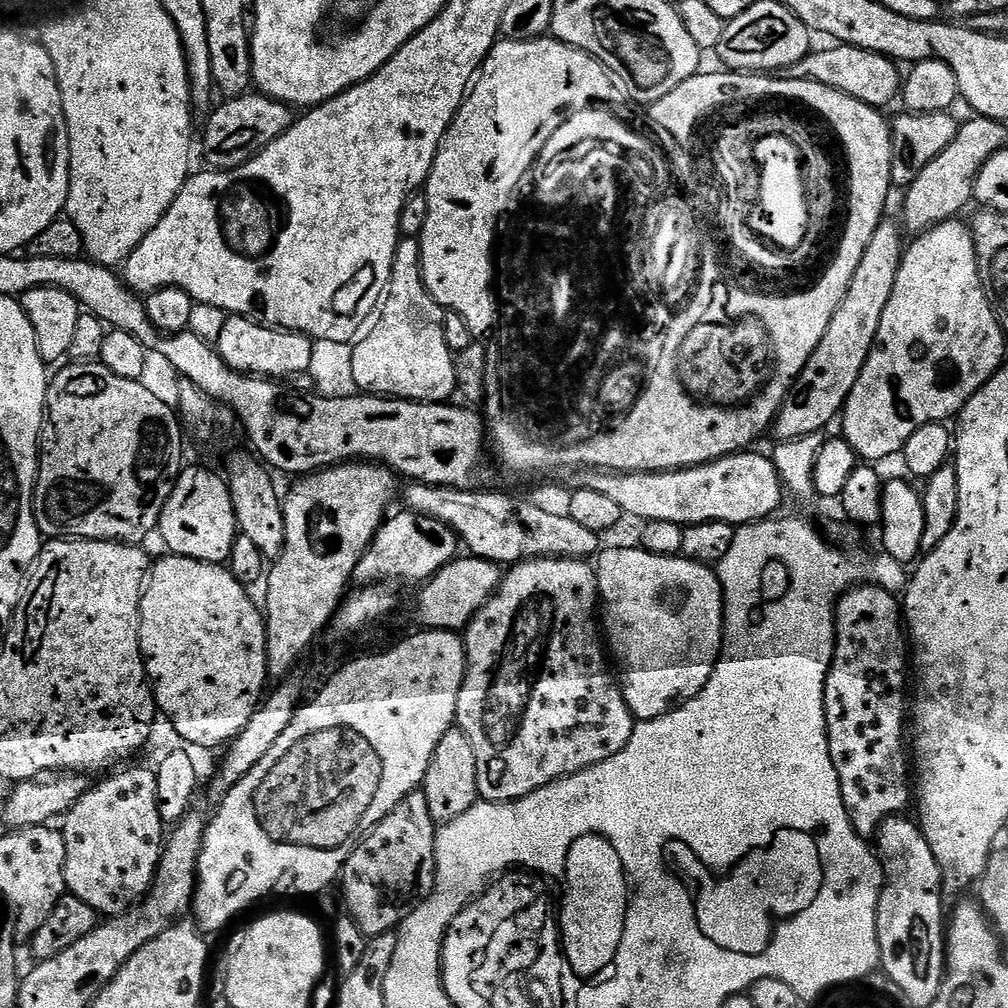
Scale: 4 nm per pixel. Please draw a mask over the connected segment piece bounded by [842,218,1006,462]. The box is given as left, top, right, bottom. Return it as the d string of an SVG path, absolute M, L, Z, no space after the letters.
M953 218L944 220L940 224L935 224L927 232L921 232L915 237L916 240L907 245L904 250L904 257L898 270L898 278L894 278L894 294L890 294L890 302L886 302L886 310L882 310L882 318L878 326L876 341L872 347L872 353L868 356L866 366L862 366L862 374L858 382L854 382L854 390L850 390L848 400L844 404L842 421L844 420L843 439L856 451L857 457L864 462L876 462L872 460L888 460L892 455L903 453L904 444L918 430L918 426L935 424L947 421L947 416L955 417L964 408L964 403L984 387L984 383L997 372L1005 363L1004 360L1004 336L1005 329L1001 328L996 313L992 310L992 304L988 300L988 293L984 290L984 284L980 280L980 267L976 261L976 243L972 237L971 227L967 223L963 224L963 219Z

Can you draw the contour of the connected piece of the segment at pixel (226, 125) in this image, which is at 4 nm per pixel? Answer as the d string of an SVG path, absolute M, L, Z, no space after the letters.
M245 94L225 99L225 104L220 109L217 107L207 117L209 120L204 128L204 148L208 151L209 169L223 170L242 166L266 146L270 146L274 138L290 130L294 122L294 112L289 105L283 104L280 100L272 100L263 94L252 95Z

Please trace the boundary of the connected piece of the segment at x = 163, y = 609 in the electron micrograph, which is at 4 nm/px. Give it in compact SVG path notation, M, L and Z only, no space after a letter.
M164 554L160 561L153 563L150 568L150 575L144 586L144 597L140 599L140 653L144 659L144 674L150 681L152 695L156 698L156 707L166 719L172 723L172 728L185 740L185 745L196 748L216 748L219 744L228 746L236 739L250 722L250 718L260 707L265 695L264 683L270 680L268 675L268 651L266 650L266 638L268 637L268 626L266 617L254 601L248 597L249 589L240 584L232 577L224 564L207 564L194 558L185 556L173 556Z

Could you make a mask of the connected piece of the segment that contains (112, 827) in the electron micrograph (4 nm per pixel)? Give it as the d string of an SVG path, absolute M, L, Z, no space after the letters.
M151 767L128 768L106 777L101 784L93 783L74 807L64 813L62 823L66 846L64 887L71 895L82 898L86 906L104 918L120 916L148 895L166 843L166 825L158 814L158 782Z

